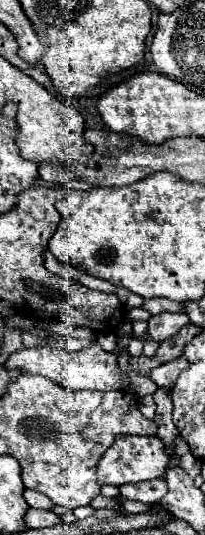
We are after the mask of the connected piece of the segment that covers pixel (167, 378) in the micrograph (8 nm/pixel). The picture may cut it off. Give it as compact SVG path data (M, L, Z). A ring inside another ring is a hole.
M179 356L179 358L173 360L173 362L167 362L167 364L161 364L161 366L153 368L147 376L149 376L157 386L171 390L171 388L173 388L173 382L175 382L177 376L179 376L179 372L185 370L187 366L189 366L189 362Z

